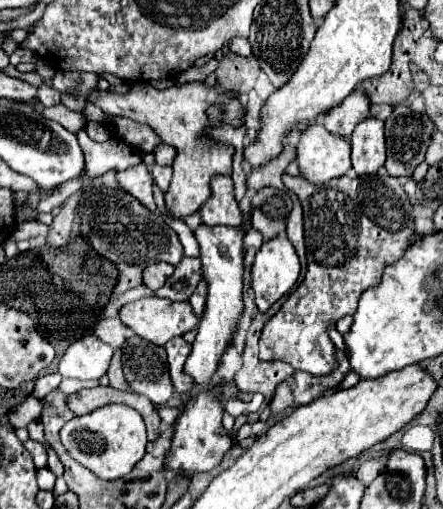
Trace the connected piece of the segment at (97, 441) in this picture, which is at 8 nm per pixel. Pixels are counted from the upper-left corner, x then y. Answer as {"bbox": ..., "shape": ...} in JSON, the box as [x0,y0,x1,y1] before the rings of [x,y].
{"bbox":[61,405,147,479],"shape":[[[105,405],[93,411],[91,415],[73,417],[61,429],[61,443],[65,445],[67,453],[83,467],[87,467],[99,479],[121,479],[127,475],[139,459],[145,455],[147,435],[145,423],[139,411],[127,405]]]}

